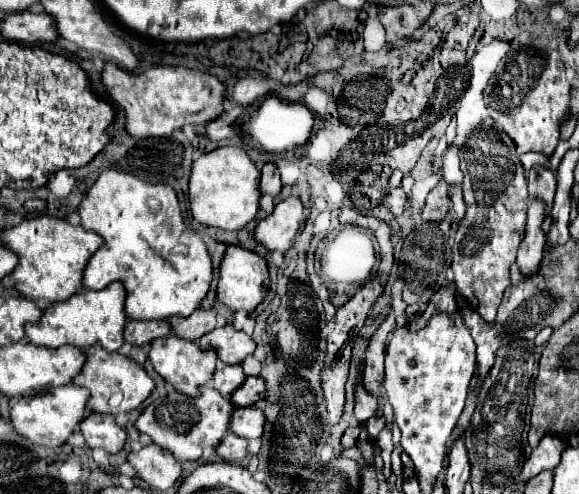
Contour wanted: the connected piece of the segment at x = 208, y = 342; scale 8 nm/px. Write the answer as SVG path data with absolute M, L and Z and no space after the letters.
M224 325L224 327L218 327L210 333L206 333L200 339L200 347L202 349L216 349L218 357L224 363L236 365L254 353L256 343L244 331L236 331L232 325Z

